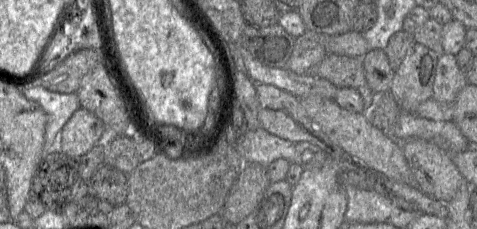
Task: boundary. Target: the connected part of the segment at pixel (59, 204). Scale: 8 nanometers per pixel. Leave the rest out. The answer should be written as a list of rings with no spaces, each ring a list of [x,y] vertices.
[[[62,152],[46,153],[32,178],[31,192],[38,196],[46,211],[62,213],[72,202],[72,189],[78,180],[77,158],[71,158]]]

